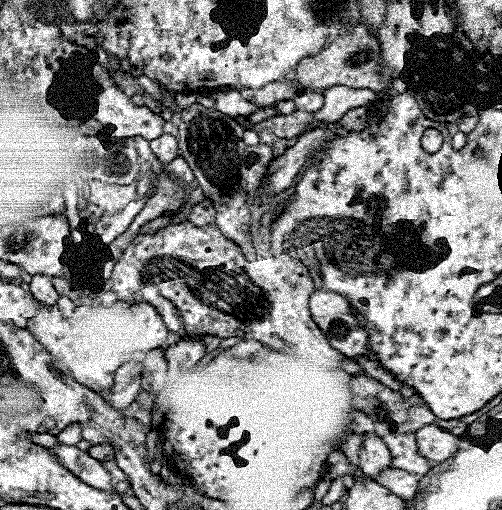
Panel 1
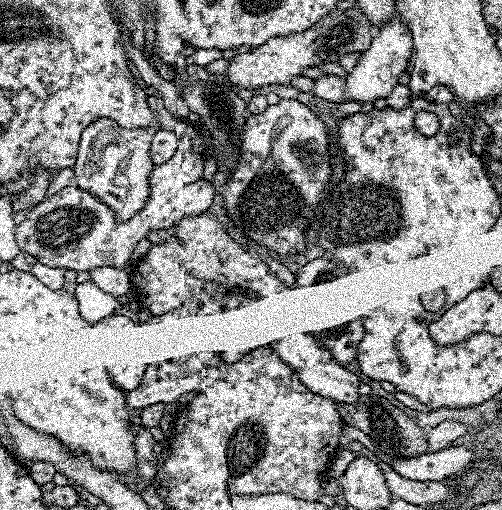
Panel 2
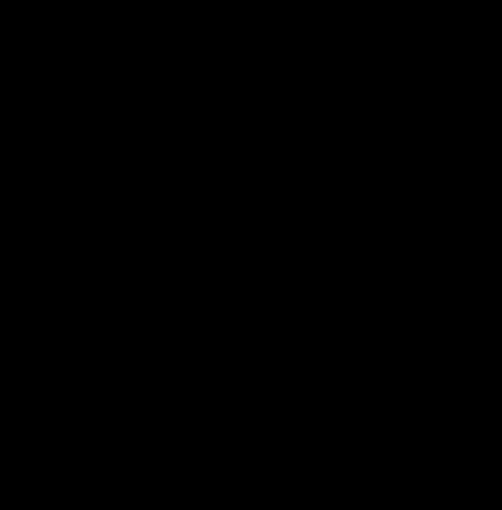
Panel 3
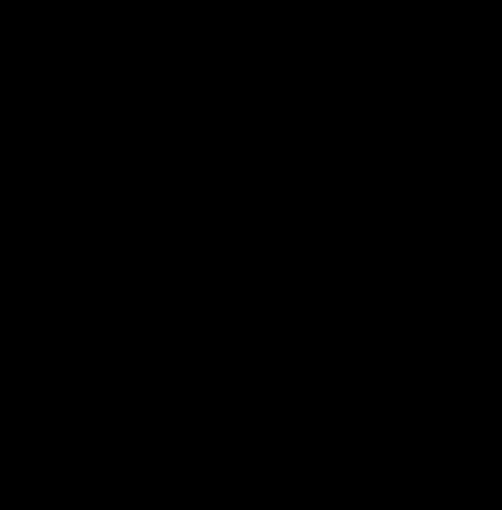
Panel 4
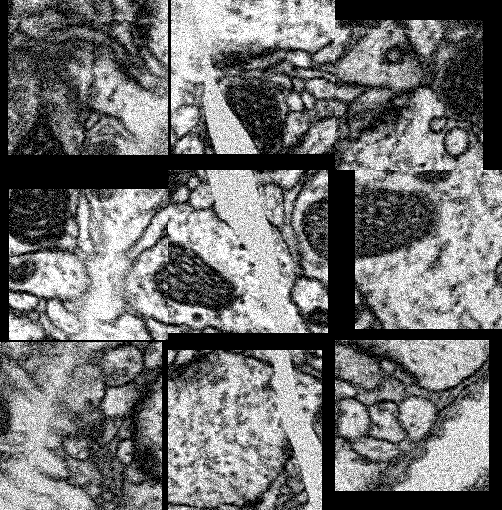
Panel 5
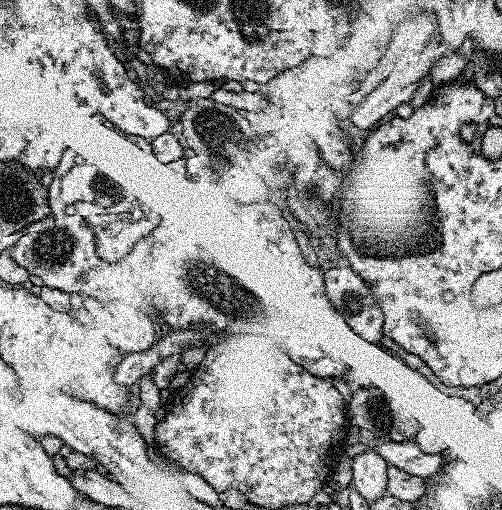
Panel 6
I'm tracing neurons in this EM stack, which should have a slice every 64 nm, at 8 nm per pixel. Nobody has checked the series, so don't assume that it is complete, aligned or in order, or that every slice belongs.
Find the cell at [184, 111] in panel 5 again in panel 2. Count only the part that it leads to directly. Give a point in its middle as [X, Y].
[166, 144]

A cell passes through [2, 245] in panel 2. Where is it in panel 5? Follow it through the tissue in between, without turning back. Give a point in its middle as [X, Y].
[24, 302]

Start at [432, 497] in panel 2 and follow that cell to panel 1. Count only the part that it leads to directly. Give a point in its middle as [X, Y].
[400, 482]

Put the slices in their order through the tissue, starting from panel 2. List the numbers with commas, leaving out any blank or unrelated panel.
2, 6, 1, 5

